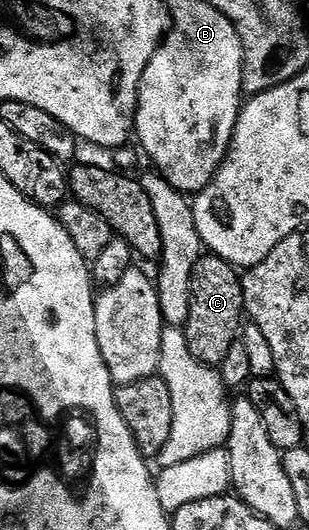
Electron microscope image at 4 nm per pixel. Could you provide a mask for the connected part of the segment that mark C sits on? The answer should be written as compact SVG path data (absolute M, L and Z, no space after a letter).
M213 253L203 254L193 268L193 301L190 304L189 317L182 328L190 353L209 367L219 368L227 358L232 343L239 338L242 329L240 319L245 314L246 306L241 278L235 266Z

